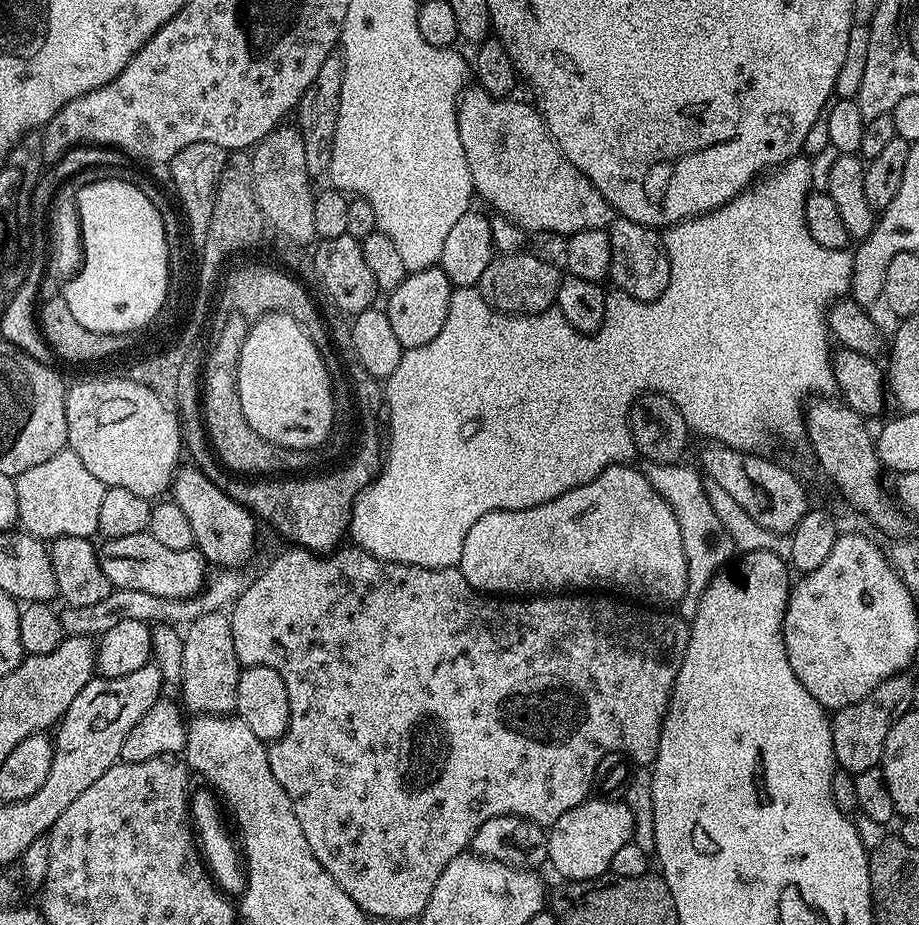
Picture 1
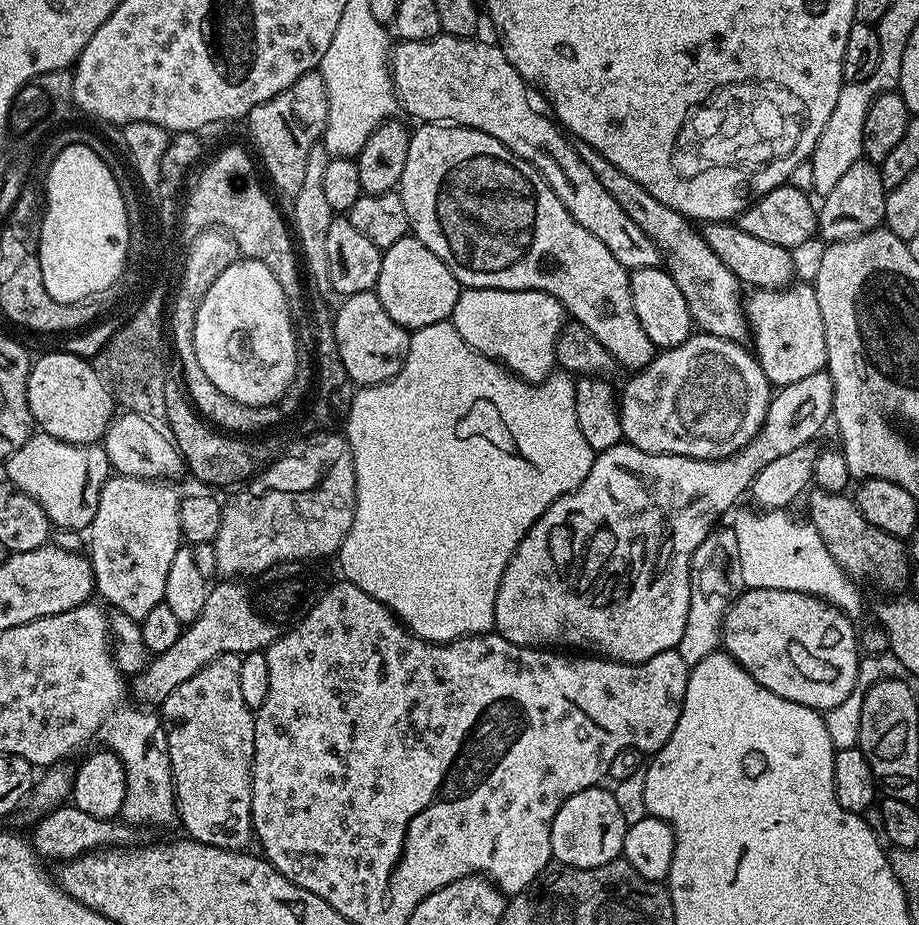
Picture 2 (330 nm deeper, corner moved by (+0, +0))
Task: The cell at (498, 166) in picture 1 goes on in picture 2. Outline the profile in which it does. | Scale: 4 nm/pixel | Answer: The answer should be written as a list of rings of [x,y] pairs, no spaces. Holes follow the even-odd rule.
[[[441,34],[432,40],[406,40],[397,43],[390,53],[390,67],[392,85],[396,87],[403,111],[405,108],[410,115],[417,116],[417,121],[420,122],[455,124],[457,128],[473,128],[498,138],[498,142],[502,142],[523,160],[530,161],[540,171],[542,178],[546,178],[554,194],[558,194],[568,213],[582,226],[586,226],[586,230],[590,230],[590,234],[594,234],[594,238],[598,238],[598,242],[602,242],[602,246],[606,246],[606,250],[610,250],[610,254],[618,258],[621,266],[629,270],[657,267],[662,257],[656,243],[646,235],[642,226],[638,226],[638,222],[634,222],[634,218],[630,218],[630,214],[626,214],[626,210],[622,210],[622,206],[618,206],[618,202],[614,202],[606,186],[598,182],[594,170],[590,170],[590,166],[580,157],[579,147],[569,139],[565,129],[551,115],[543,116],[532,105],[532,100],[528,97],[529,85],[524,83],[518,70],[506,58],[503,48],[492,44],[483,44],[480,38],[447,34]]]

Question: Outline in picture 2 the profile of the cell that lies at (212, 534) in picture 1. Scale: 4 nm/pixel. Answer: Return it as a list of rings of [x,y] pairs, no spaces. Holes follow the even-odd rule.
[[[124,410],[113,415],[111,424],[104,431],[102,446],[108,455],[111,471],[122,476],[176,478],[172,476],[180,471],[183,473],[186,468],[171,435],[157,421],[140,413]]]

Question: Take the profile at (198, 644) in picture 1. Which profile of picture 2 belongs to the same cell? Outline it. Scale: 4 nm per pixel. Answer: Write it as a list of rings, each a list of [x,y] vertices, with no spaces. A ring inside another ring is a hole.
[[[221,654],[214,658],[194,678],[186,678],[178,690],[174,690],[164,699],[162,705],[162,723],[168,734],[168,753],[170,754],[170,766],[172,767],[172,781],[176,787],[176,814],[179,823],[184,823],[184,828],[191,839],[218,846],[219,848],[229,848],[231,852],[238,852],[249,847],[248,843],[253,843],[254,833],[252,830],[252,755],[254,754],[254,722],[256,721],[253,709],[246,706],[242,699],[242,689],[238,679],[238,670],[240,669],[240,657],[234,654]]]

